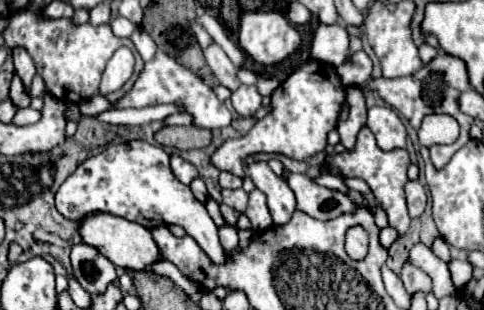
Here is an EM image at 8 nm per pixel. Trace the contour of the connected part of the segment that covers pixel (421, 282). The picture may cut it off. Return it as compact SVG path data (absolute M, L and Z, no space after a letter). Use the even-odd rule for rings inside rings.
M409 260L403 264L401 280L403 280L403 286L409 294L413 294L415 290L423 290L423 292L431 290L431 278L421 268L413 266Z

